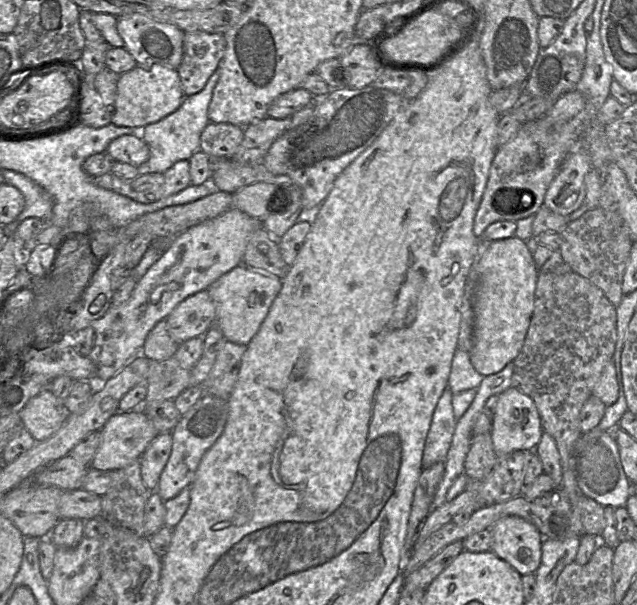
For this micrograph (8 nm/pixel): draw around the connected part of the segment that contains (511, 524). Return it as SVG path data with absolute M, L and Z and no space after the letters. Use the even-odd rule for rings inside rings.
M511 515L487 529L492 534L491 551L521 575L535 574L541 561L543 536L532 523Z

